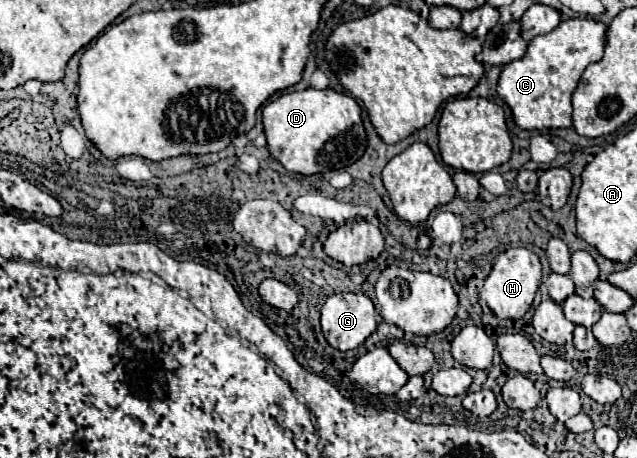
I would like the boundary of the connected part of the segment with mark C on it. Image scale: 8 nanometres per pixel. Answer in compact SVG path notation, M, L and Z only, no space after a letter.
M564 19L550 33L538 35L528 43L526 55L502 67L498 79L498 95L512 109L516 127L520 129L556 129L572 125L570 97L584 69L602 59L608 25L594 19Z

